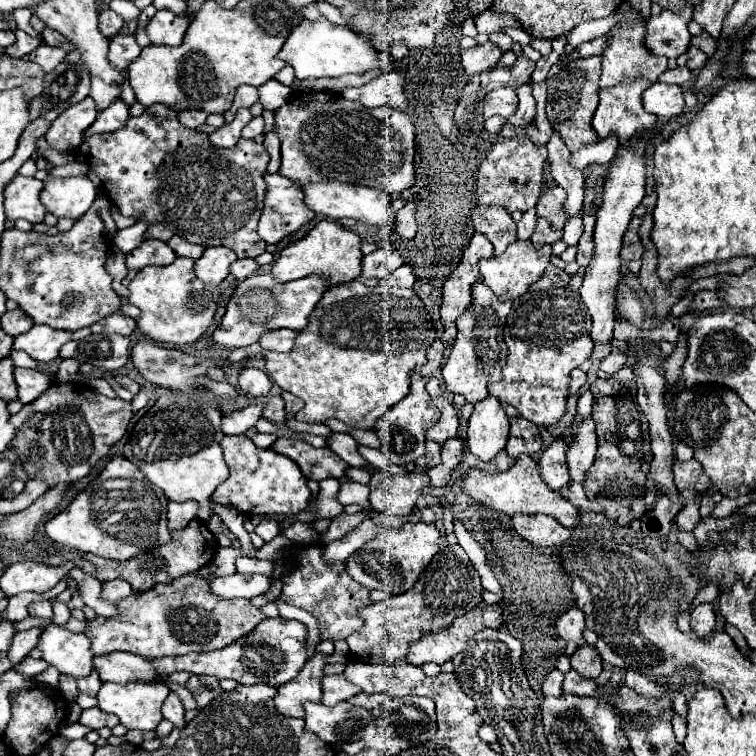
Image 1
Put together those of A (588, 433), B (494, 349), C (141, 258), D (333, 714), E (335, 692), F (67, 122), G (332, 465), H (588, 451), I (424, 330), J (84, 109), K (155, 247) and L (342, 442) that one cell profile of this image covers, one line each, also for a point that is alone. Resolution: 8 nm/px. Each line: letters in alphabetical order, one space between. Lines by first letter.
A H
B
C K
D
E
F J
G
I
L

